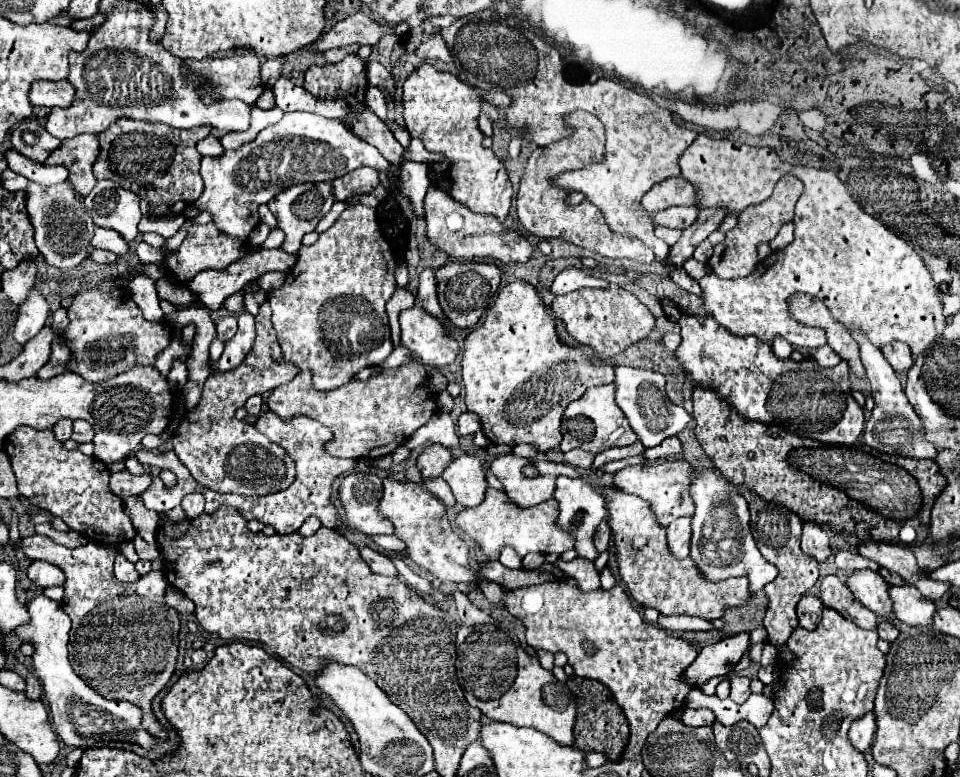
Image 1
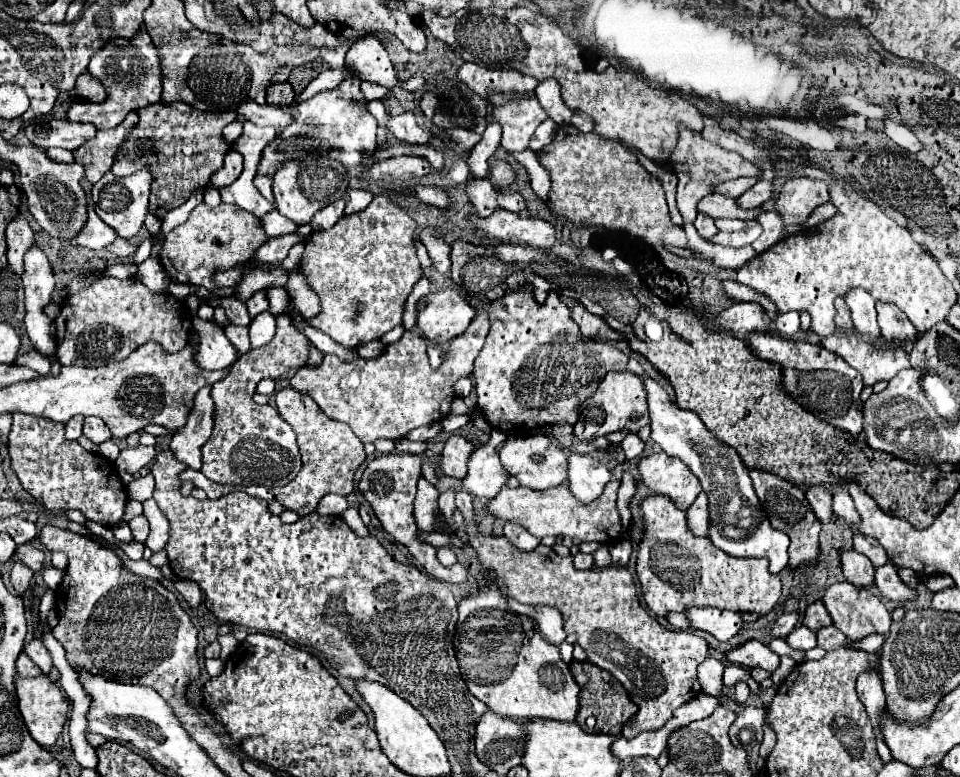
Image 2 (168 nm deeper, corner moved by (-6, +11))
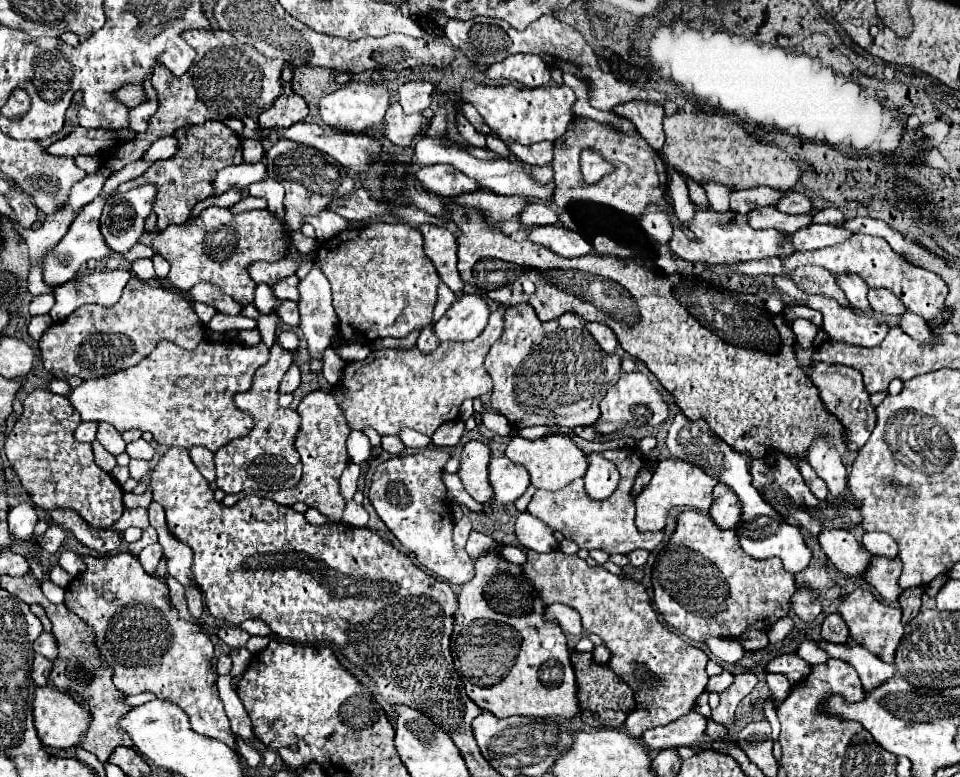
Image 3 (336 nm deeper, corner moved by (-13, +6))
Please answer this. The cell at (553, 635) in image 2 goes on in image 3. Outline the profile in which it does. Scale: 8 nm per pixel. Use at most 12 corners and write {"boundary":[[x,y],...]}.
{"boundary":[[565,604],[545,608],[565,634],[581,634],[581,616]]}

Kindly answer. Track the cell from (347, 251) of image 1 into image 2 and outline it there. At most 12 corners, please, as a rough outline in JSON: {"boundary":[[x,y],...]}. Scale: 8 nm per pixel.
{"boundary":[[374,197],[306,239],[300,269],[348,349],[400,325],[416,221]]}

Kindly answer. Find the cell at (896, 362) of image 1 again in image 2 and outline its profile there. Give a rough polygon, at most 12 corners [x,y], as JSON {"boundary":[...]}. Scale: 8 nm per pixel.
{"boundary":[[878,301],[888,341],[914,341],[918,331],[894,303]]}

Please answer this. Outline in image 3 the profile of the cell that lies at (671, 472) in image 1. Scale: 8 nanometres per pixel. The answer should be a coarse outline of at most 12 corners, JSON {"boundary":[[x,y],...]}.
{"boundary":[[661,460],[635,499],[641,532],[663,530],[667,510],[707,512],[717,484],[701,468]]}

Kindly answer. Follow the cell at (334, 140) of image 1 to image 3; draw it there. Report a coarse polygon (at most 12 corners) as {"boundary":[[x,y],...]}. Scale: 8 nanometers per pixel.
{"boundary":[[349,82],[319,100],[323,124],[363,132],[383,124],[389,90]]}

